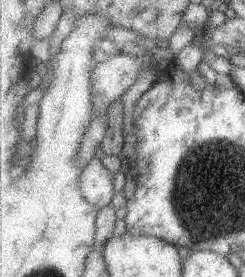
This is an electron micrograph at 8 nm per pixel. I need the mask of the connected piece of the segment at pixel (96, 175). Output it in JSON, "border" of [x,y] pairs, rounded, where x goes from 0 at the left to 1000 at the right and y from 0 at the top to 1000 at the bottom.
{"border":[[[384,570],[335,621],[335,693],[404,758],[457,736],[473,708],[465,628],[424,599],[408,570]]]}

